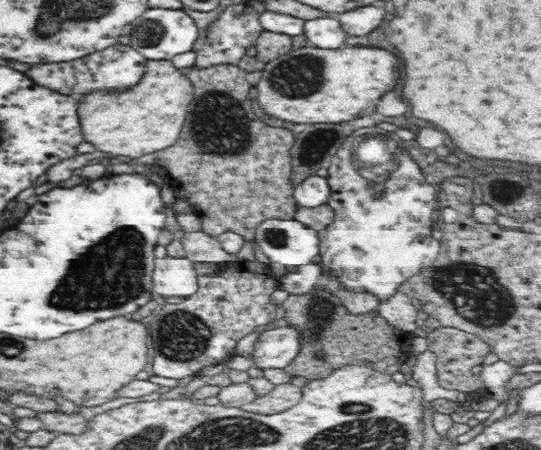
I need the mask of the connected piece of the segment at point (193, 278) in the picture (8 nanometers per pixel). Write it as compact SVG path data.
M167 255L156 258L152 276L152 292L158 300L169 296L182 299L190 297L199 288L199 275L193 265L195 262L185 258Z

